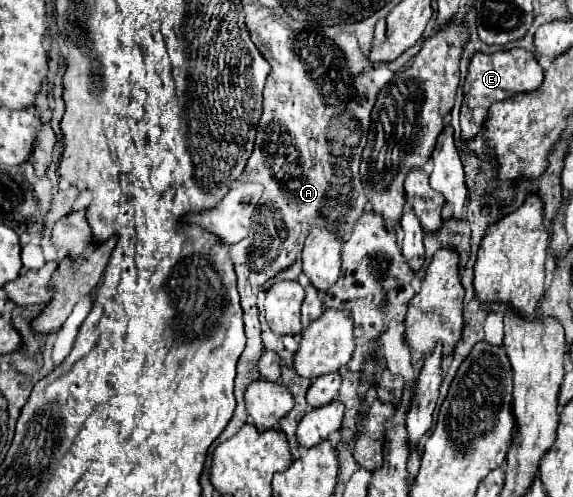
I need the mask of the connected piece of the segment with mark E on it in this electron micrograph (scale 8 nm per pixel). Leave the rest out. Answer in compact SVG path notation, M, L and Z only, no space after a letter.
M509 49L497 51L491 55L475 53L469 63L469 73L463 87L463 107L461 107L461 137L473 139L479 131L483 131L483 121L487 109L495 101L505 101L517 93L531 93L543 81L543 69L537 61L537 55L525 49Z

